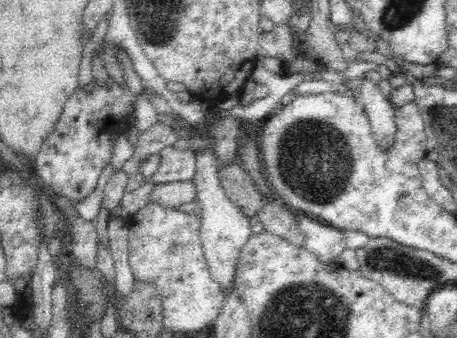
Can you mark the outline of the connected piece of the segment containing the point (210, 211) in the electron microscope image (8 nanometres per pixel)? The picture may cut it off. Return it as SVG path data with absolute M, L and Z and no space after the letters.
M203 149L196 153L196 172L193 183L196 187L197 204L200 206L200 240L202 250L214 282L219 284L224 294L235 287L236 265L241 248L252 236L249 216L246 216L224 192L218 178L219 167L212 151Z

